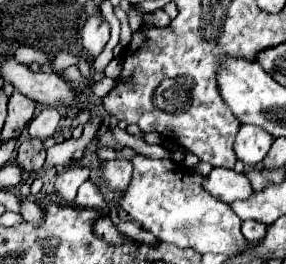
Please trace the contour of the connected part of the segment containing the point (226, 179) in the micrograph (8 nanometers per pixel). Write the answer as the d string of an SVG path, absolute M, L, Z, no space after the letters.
M213 168L209 176L203 180L203 188L215 196L221 202L233 202L233 200L245 200L253 194L251 182L245 174L237 174L229 168Z

